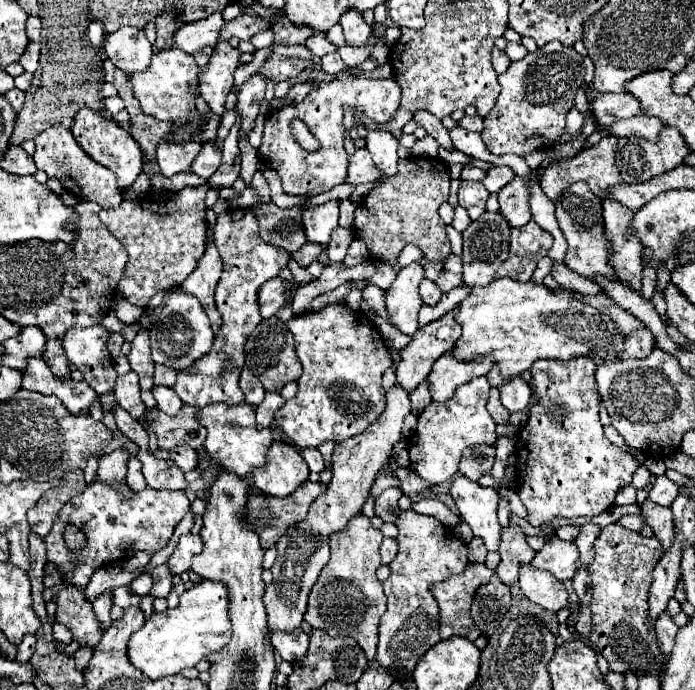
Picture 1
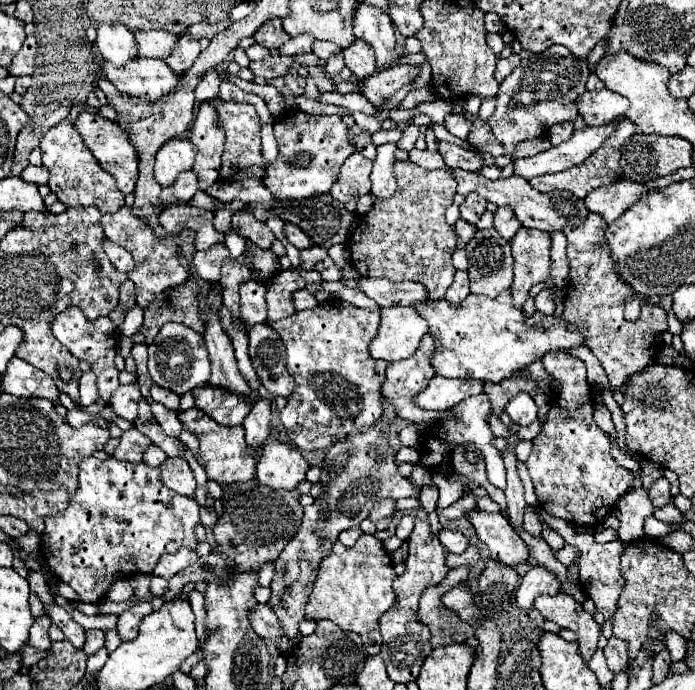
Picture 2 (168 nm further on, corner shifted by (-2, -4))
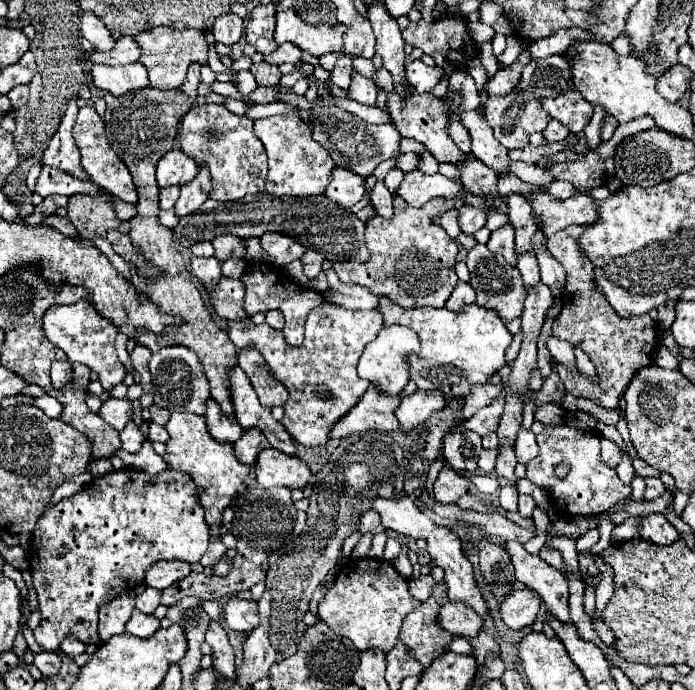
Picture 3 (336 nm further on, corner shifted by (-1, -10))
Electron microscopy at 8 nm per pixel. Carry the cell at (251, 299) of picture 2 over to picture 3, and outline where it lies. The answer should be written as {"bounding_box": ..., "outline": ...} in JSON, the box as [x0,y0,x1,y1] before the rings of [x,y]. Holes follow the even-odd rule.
{"bounding_box":[211,278,249,322],"outline":[[[221,278],[221,282],[217,284],[217,290],[211,294],[215,312],[229,322],[249,320],[243,308],[243,300],[245,300],[245,286],[241,280],[233,280],[233,278]]]}

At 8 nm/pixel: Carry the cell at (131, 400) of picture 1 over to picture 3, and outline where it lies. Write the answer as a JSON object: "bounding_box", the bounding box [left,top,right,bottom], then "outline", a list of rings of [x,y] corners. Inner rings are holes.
{"bounding_box":[99,398,133,430],"outline":[[[109,398],[101,410],[99,416],[109,422],[115,430],[123,430],[129,420],[133,420],[133,410],[131,410],[131,400],[127,398]]]}

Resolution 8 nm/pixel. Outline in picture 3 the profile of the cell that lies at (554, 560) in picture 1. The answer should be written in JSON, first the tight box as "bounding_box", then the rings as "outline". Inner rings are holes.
{"bounding_box":[501,588,541,630],"outline":[[[523,588],[505,598],[505,602],[501,604],[501,618],[511,630],[521,630],[523,626],[533,624],[537,620],[539,610],[541,610],[539,594],[531,588]]]}

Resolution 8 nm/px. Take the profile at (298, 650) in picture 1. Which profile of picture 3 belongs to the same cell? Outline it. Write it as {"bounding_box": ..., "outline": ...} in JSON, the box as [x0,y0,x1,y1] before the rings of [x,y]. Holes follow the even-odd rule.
{"bounding_box":[223,598,259,632],"outline":[[[229,598],[223,604],[223,620],[227,628],[239,630],[239,632],[253,632],[259,626],[257,616],[257,602],[253,600],[241,600],[241,598]]]}

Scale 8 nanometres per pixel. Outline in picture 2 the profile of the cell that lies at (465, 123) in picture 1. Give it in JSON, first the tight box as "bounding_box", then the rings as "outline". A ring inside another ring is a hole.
{"bounding_box":[444,112,472,140],"outline":[[[450,112],[450,114],[444,118],[444,126],[446,126],[446,130],[448,130],[452,136],[456,136],[456,138],[460,138],[460,140],[466,140],[466,138],[468,138],[468,132],[470,132],[470,128],[472,128],[472,122],[468,120],[468,116],[466,116],[464,112],[458,112],[458,114]]]}

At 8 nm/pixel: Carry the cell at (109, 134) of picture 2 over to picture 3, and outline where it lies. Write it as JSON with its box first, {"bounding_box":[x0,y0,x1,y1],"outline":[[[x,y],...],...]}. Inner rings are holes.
{"bounding_box":[73,106,137,204],"outline":[[[83,106],[79,110],[79,116],[77,116],[77,122],[73,126],[73,136],[75,136],[75,142],[81,150],[81,166],[83,170],[101,186],[105,188],[111,196],[123,200],[123,202],[131,202],[135,204],[137,202],[137,192],[135,192],[135,186],[133,186],[133,178],[131,178],[131,172],[129,168],[125,166],[125,162],[115,154],[115,150],[111,148],[107,136],[105,136],[105,124],[103,120],[99,118],[99,114],[95,112],[93,106]]]}

